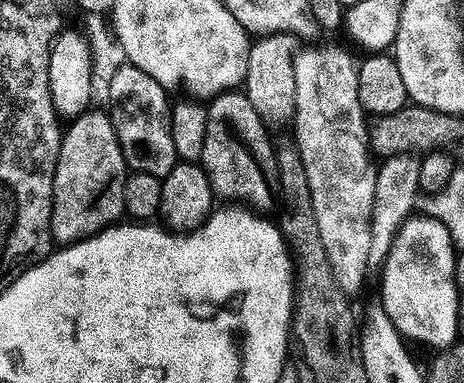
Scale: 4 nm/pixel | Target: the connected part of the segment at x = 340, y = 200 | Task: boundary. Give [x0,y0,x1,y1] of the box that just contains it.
[292,44,375,294]

